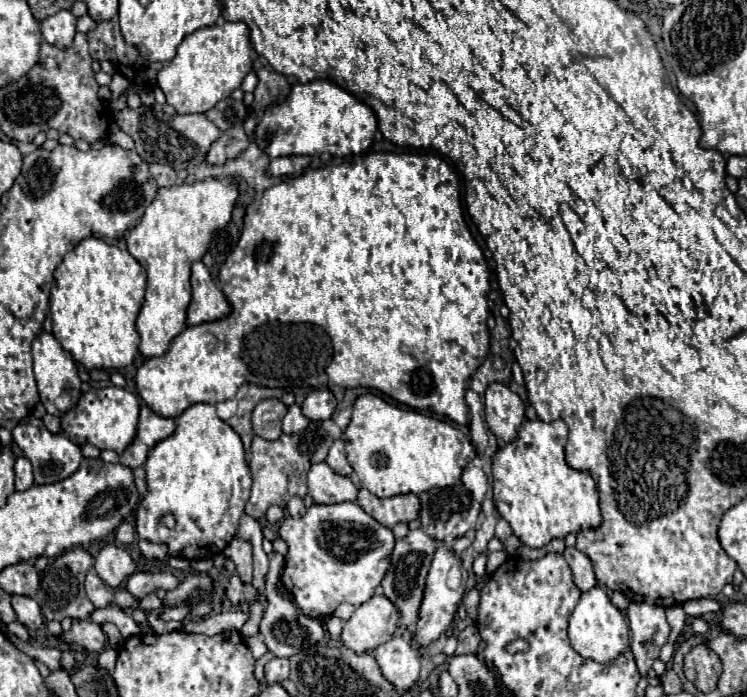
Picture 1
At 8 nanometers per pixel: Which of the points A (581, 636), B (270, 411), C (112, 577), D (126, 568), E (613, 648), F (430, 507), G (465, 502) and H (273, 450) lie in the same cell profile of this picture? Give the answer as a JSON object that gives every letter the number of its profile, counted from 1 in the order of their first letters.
{"A":1,"B":2,"C":3,"D":3,"E":1,"F":4,"G":4,"H":5}

